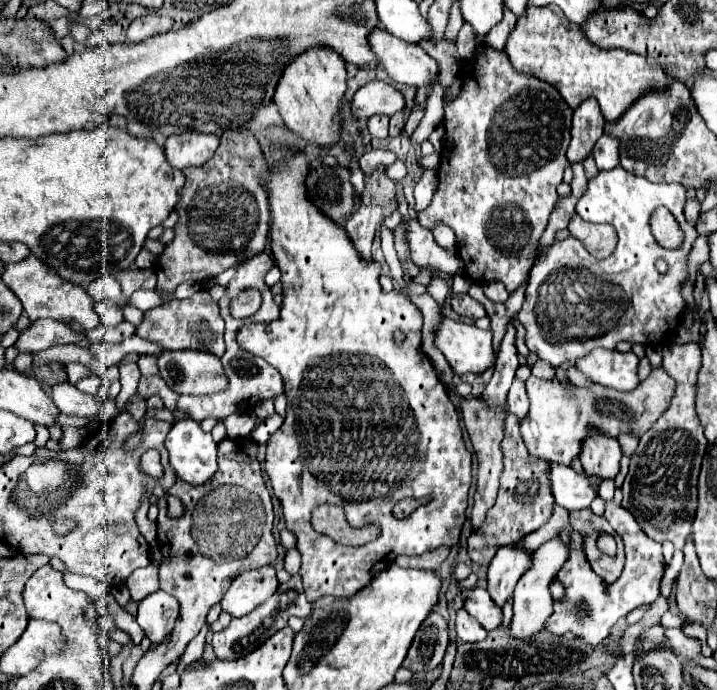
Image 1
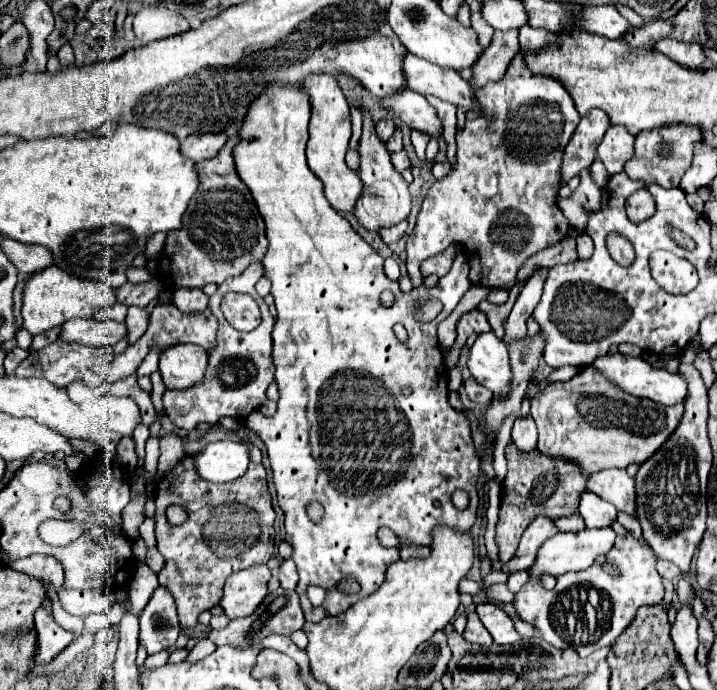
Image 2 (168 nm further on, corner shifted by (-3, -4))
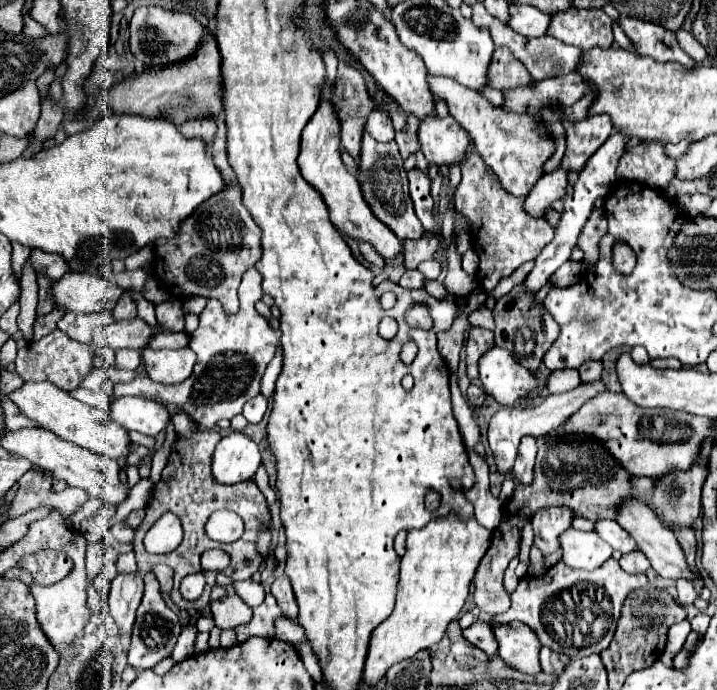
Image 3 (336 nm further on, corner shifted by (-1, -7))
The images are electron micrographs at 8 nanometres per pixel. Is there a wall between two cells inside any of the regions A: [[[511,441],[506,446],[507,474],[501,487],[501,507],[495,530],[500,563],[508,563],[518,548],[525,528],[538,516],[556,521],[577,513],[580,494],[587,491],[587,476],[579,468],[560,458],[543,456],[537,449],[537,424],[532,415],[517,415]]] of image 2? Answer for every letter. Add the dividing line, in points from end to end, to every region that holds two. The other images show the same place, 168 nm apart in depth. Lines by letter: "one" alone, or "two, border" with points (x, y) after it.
A: two, border (510, 441), (524, 451), (536, 449)

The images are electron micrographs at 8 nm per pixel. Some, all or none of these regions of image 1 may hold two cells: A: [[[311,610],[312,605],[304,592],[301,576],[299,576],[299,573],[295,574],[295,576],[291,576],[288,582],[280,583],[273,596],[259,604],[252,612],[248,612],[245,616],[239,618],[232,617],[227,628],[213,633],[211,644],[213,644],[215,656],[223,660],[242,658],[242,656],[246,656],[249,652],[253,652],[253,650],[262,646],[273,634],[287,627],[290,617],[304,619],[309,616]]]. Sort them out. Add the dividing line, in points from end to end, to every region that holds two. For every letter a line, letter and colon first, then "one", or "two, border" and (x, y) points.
A: one

